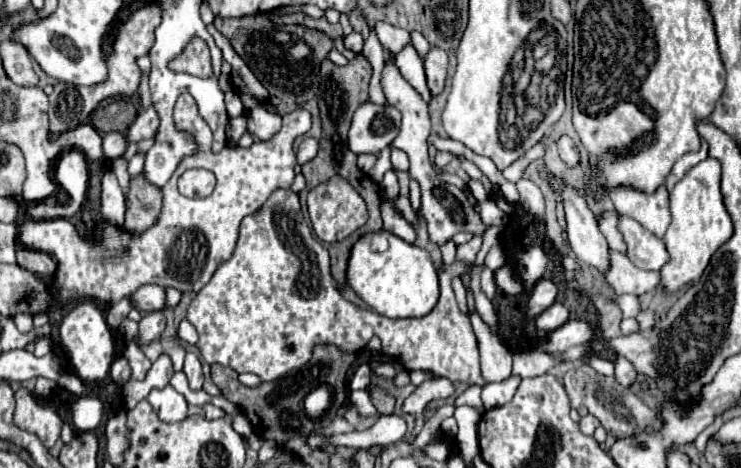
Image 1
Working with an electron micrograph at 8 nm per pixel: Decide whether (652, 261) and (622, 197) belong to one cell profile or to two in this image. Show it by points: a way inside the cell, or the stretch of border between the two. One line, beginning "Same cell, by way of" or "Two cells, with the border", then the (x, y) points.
Two cells, with the border (622, 216), (635, 219), (647, 231), (662, 239)

